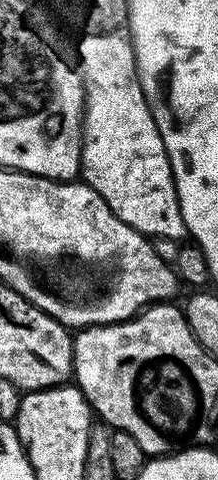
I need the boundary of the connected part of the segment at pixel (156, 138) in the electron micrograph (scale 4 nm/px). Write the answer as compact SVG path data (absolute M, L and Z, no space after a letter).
M121 30L105 34L89 34L81 38L77 66L83 78L84 117L80 139L80 177L109 205L123 223L147 238L165 237L182 241L186 237L184 217L177 200L172 166L165 152L164 141L157 132L148 102L140 87L139 71L130 37Z

